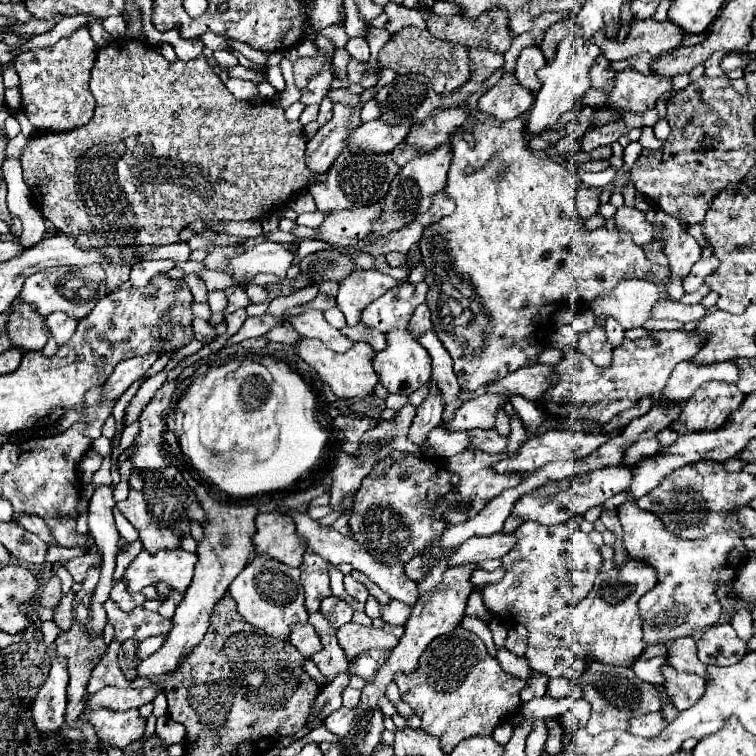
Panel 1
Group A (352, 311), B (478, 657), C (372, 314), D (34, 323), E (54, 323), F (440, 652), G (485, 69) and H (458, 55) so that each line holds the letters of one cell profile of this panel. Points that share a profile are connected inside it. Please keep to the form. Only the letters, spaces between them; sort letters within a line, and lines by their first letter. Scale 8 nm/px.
A
B F
C
D
E
G
H

